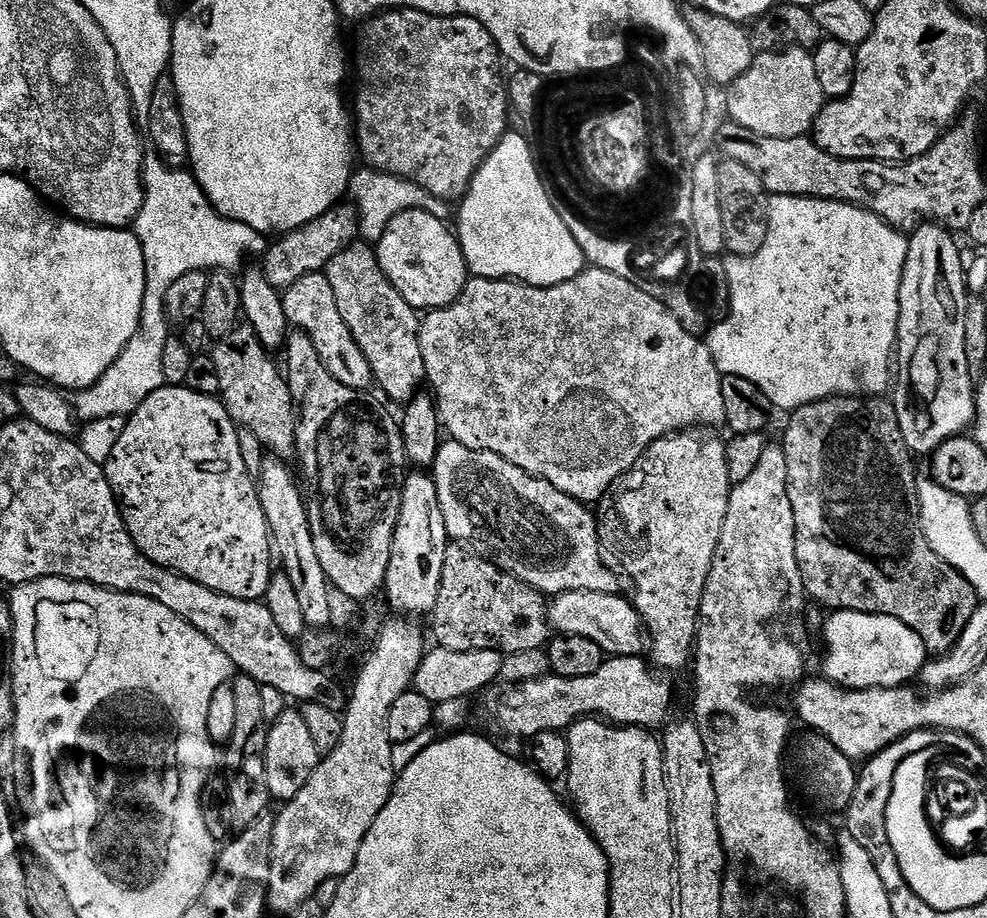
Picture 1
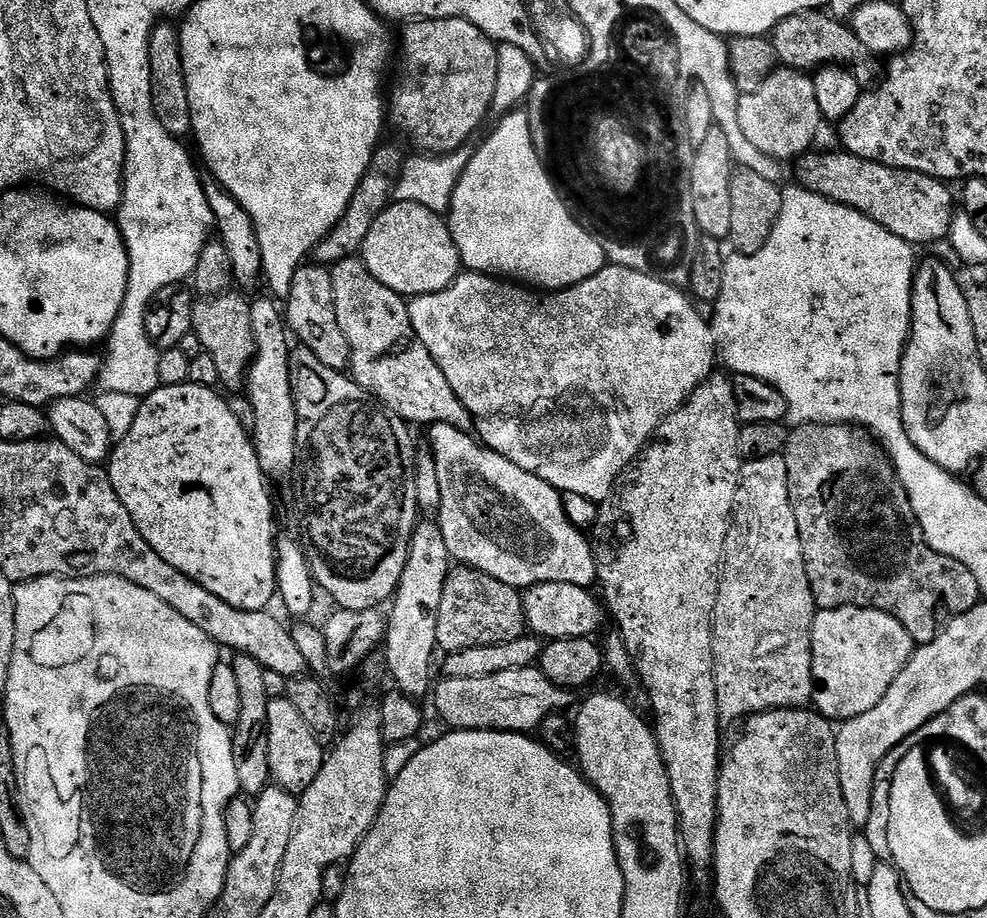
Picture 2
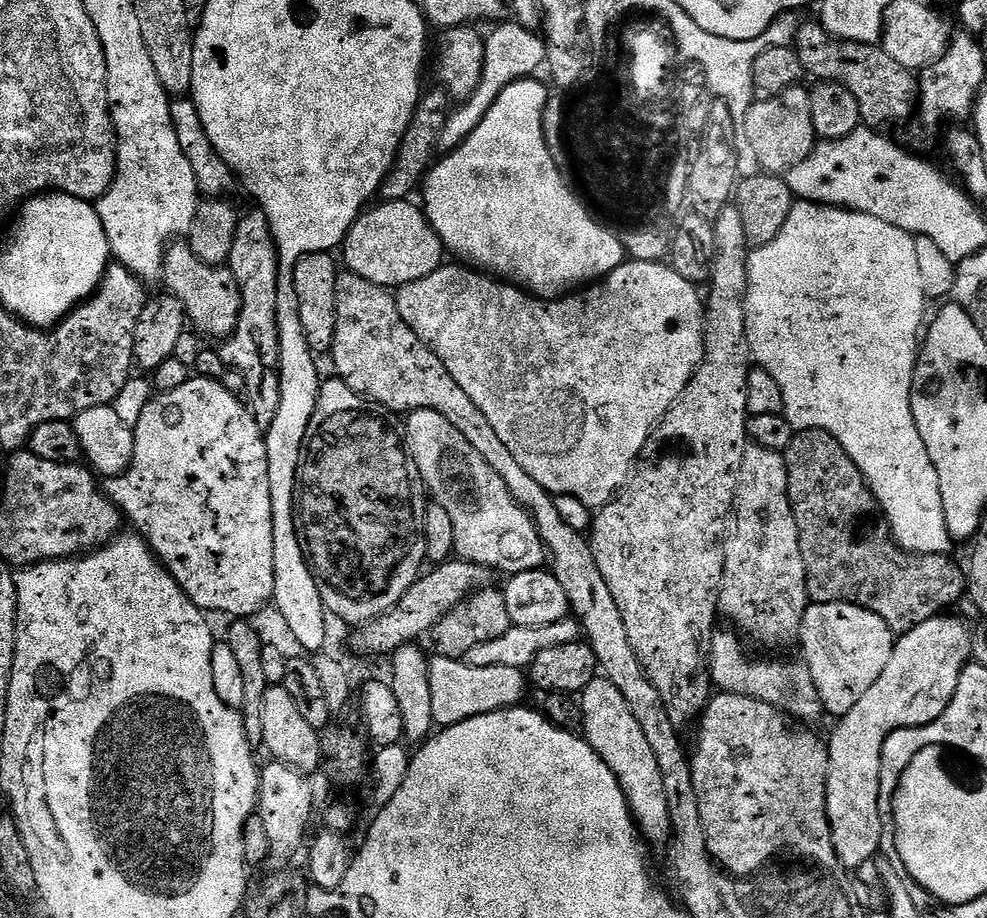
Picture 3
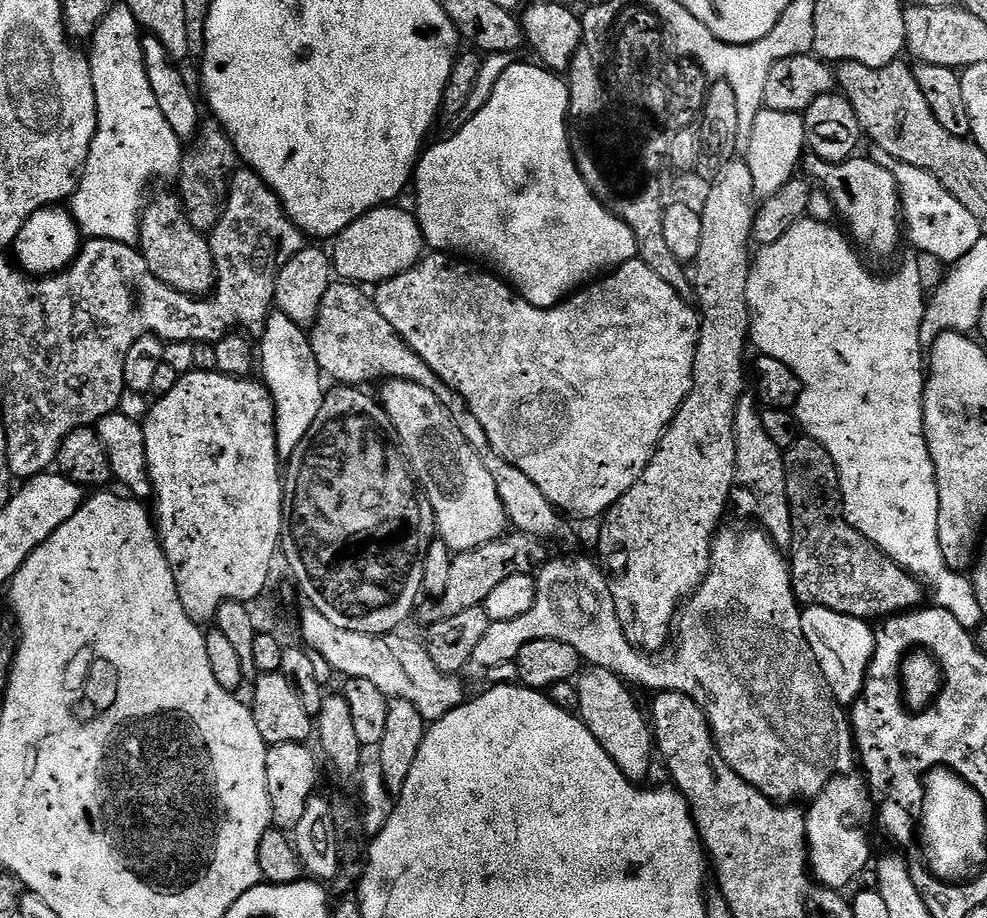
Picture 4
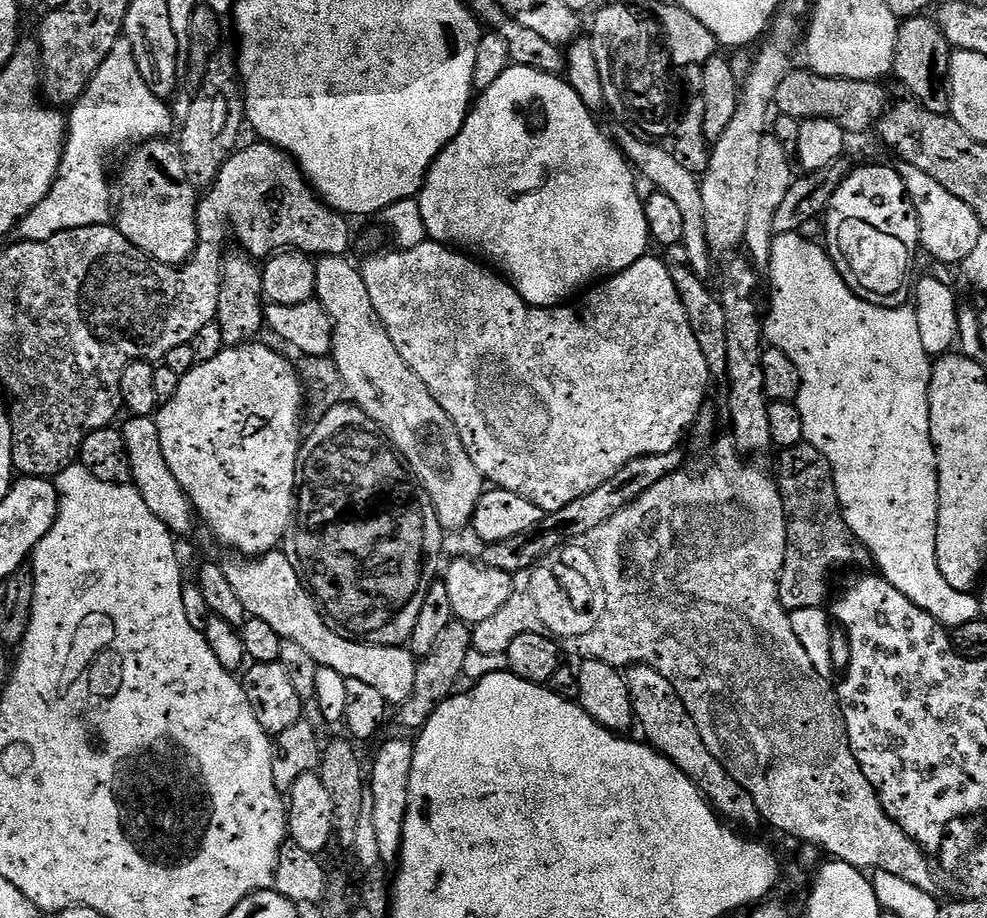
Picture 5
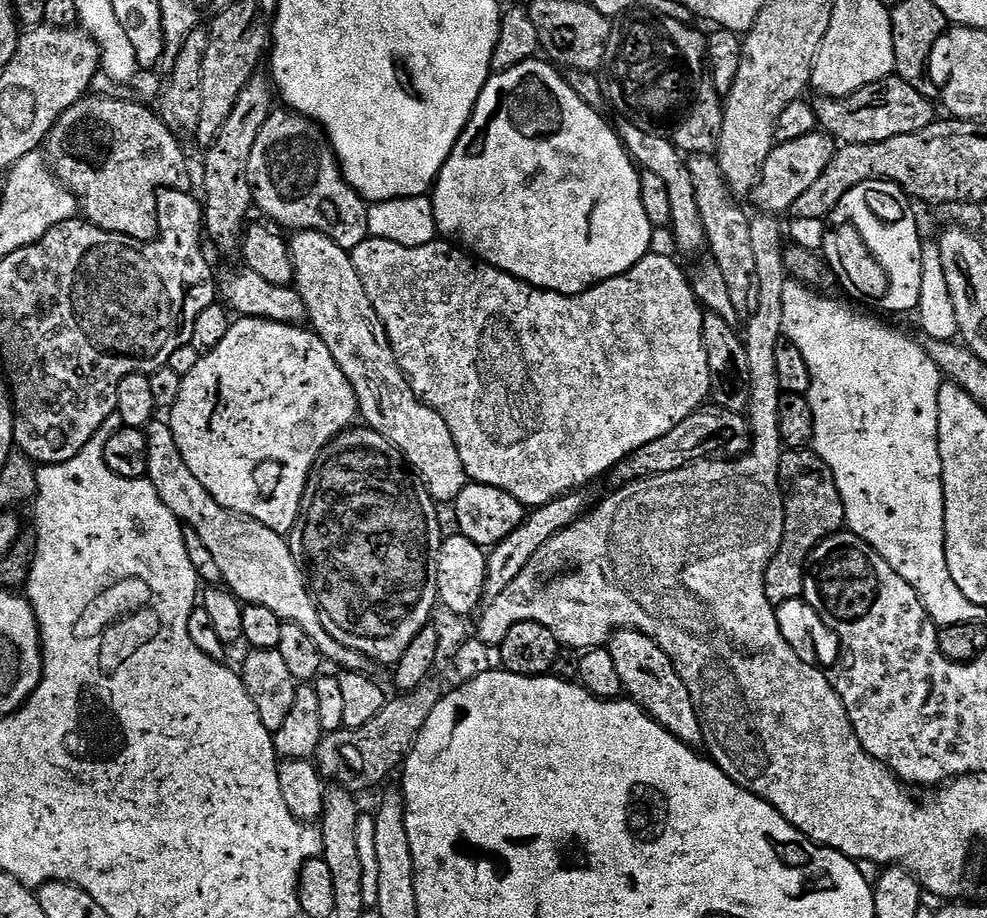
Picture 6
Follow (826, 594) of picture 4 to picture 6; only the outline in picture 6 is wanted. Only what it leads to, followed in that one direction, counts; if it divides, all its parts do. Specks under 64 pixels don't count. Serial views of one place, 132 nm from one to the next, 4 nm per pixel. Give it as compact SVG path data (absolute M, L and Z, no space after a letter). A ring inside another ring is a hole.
M789 448L780 454L780 488L784 492L784 533L782 542L774 554L774 558L768 563L764 585L766 586L766 598L774 606L782 602L799 600L804 594L804 574L808 563L808 555L822 543L828 536L841 531L845 527L844 503L838 494L838 486L834 482L834 474L830 466L814 450L802 448Z

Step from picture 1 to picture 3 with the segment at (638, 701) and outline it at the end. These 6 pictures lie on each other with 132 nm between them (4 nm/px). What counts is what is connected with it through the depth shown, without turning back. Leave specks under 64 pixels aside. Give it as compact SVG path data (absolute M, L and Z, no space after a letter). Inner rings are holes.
M439 654L429 659L428 673L434 718L441 729L466 722L475 716L496 712L500 708L523 705L524 691L530 688L525 673L514 666L470 666L463 659L451 660Z

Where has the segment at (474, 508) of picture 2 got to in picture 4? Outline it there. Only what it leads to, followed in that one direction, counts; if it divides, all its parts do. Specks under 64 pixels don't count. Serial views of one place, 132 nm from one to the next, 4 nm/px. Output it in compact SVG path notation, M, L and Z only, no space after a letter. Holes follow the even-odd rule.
M388 380L381 388L384 389L378 392L378 399L390 418L398 447L404 459L408 461L413 477L418 481L434 510L439 539L444 540L448 549L455 554L474 550L486 542L494 542L505 535L510 525L506 510L502 506L502 498L498 498L494 478L490 478L490 470L486 470L484 460L474 450L474 446L466 442L462 430L458 430L443 402L430 390L426 390L426 386L418 386L414 382Z

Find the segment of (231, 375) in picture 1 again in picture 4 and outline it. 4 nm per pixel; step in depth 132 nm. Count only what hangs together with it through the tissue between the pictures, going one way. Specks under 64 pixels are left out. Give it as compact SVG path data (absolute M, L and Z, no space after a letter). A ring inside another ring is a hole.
M160 192L145 203L140 218L138 247L146 258L146 266L154 270L154 278L166 282L166 286L201 298L207 297L215 289L216 263L209 237L192 225L184 213L184 202L179 195Z

